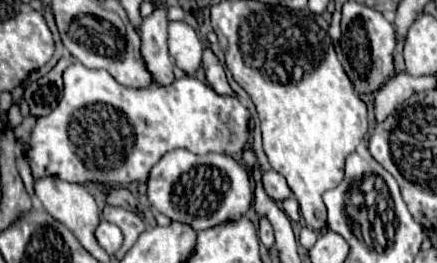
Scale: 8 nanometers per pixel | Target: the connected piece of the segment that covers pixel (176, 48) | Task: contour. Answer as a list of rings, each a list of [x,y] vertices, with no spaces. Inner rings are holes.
[[[169,22],[169,54],[173,56],[175,64],[185,70],[187,74],[193,74],[201,64],[203,46],[197,36],[197,32],[187,22]]]

